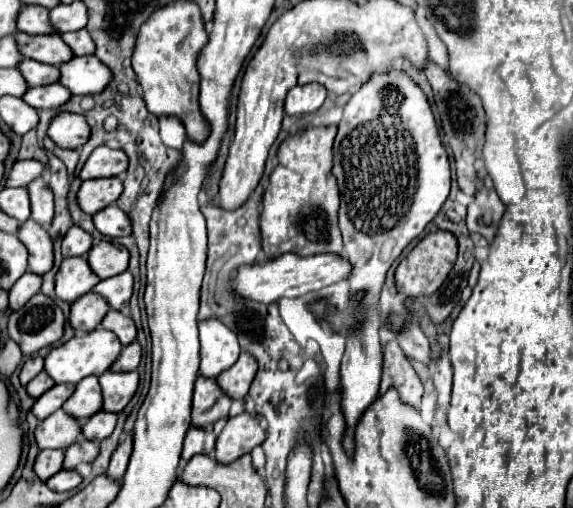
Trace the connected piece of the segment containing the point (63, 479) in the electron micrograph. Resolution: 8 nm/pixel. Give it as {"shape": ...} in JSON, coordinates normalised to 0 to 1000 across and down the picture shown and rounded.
{"shape":[[[105,925],[87,945],[80,945],[80,953],[84,953],[87,965],[119,969],[119,965],[129,965],[143,953],[143,937],[133,925]]]}

